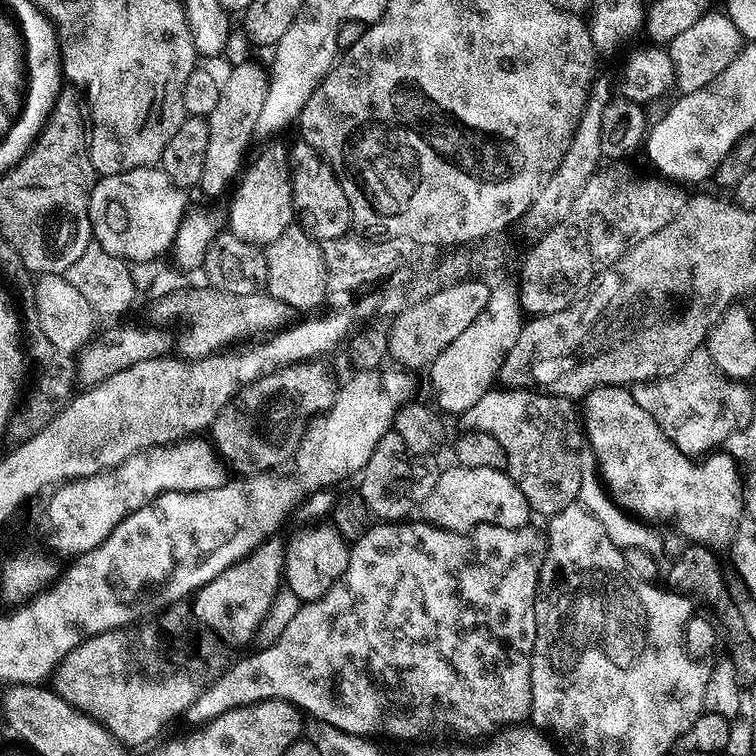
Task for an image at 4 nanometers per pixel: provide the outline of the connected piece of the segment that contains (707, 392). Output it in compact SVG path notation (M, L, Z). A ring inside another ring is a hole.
M697 350L684 359L674 374L649 380L635 393L635 398L678 450L698 458L719 449L716 447L753 415L752 396L744 388L747 387L741 381L731 380L724 373L708 351Z

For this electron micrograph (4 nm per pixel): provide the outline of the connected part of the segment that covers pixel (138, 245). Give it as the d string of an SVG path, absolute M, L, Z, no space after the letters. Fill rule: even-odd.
M159 167L135 168L122 174L100 176L92 187L90 218L95 243L123 260L155 260L171 249L186 205L185 193Z

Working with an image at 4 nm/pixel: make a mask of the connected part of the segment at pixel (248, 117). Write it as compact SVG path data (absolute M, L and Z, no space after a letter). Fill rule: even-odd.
M253 62L237 64L228 77L223 77L218 94L218 103L212 113L207 116L210 142L206 146L206 166L202 166L202 178L199 189L210 196L220 196L227 188L228 183L235 181L241 175L240 162L248 150L248 143L256 132L256 127L261 127L260 115L266 102L270 76Z

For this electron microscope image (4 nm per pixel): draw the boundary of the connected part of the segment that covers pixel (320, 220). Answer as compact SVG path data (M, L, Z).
M296 142L296 145L292 148L292 152L290 148L287 161L288 181L292 184L292 206L299 227L303 228L304 231L309 232L318 242L333 240L339 236L349 235L350 229L352 228L352 211L350 210L350 202L342 190L342 186L338 182L334 170L324 161L324 157L320 155L320 152L314 150L314 146L310 146L303 142Z

